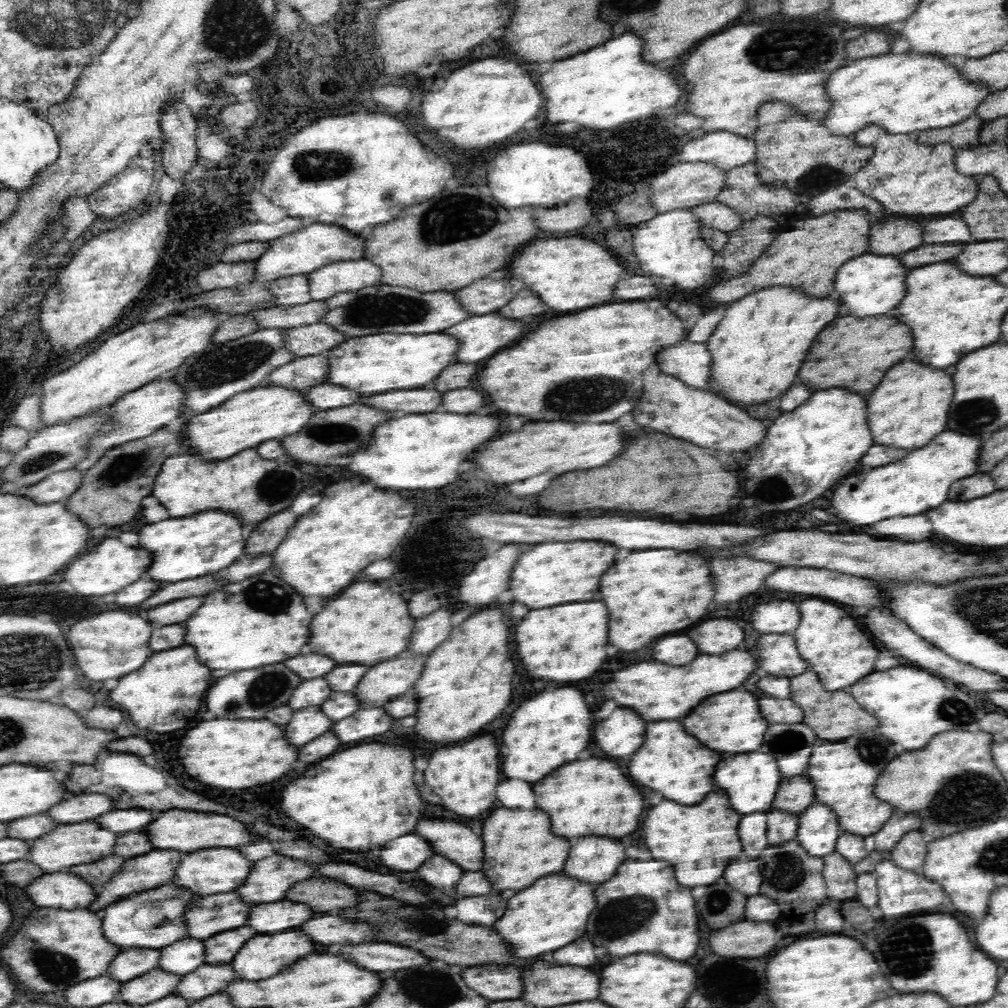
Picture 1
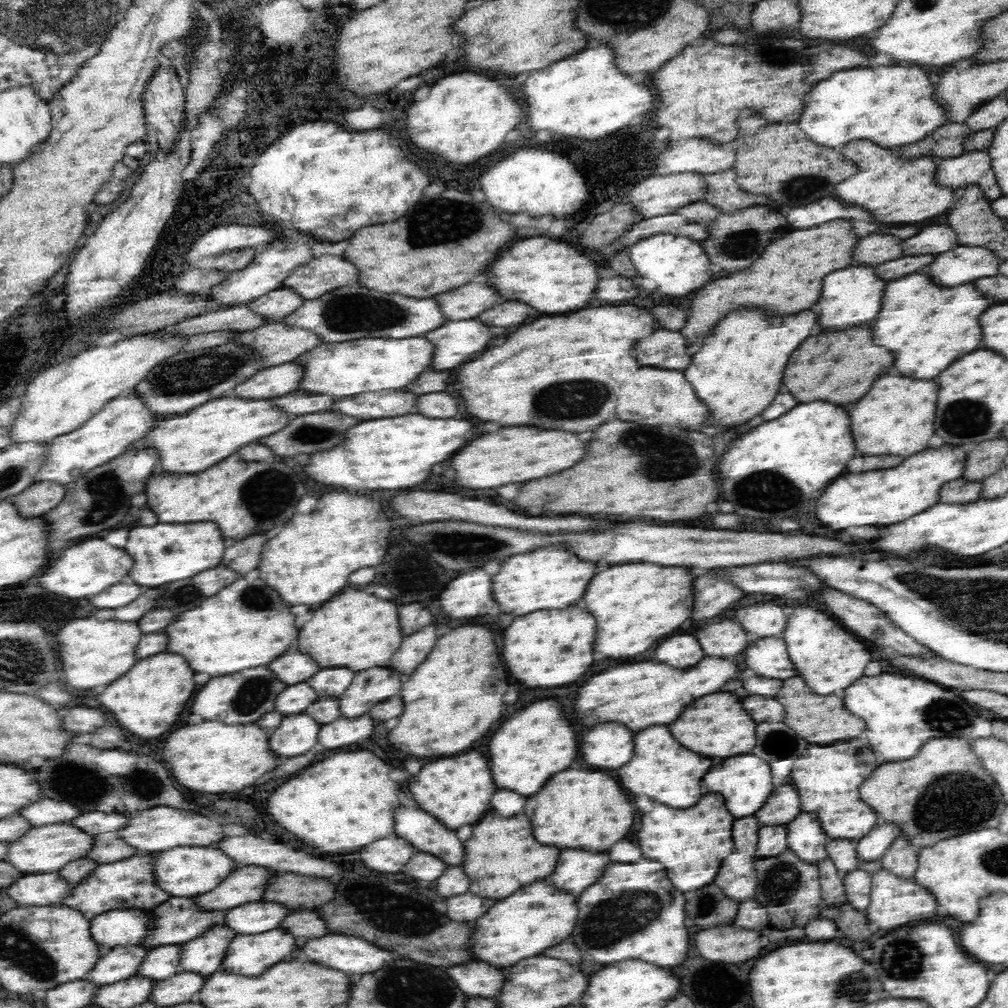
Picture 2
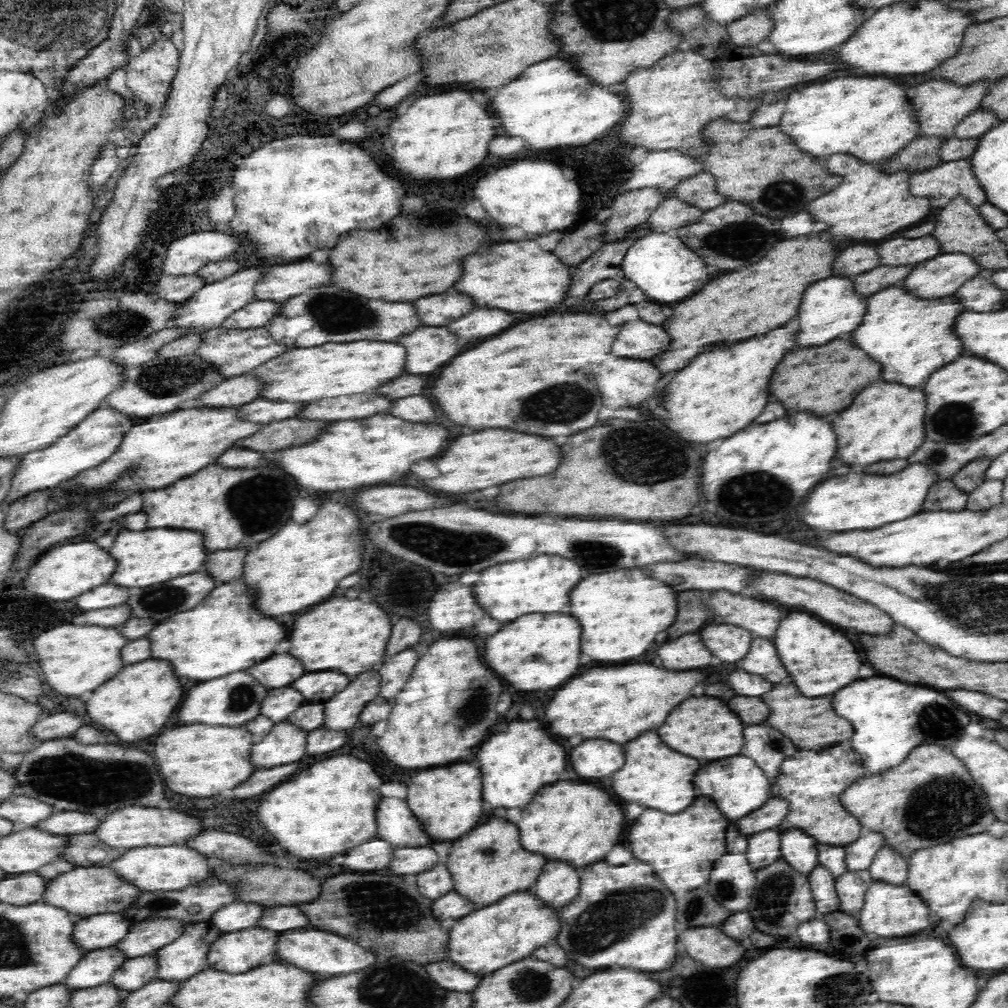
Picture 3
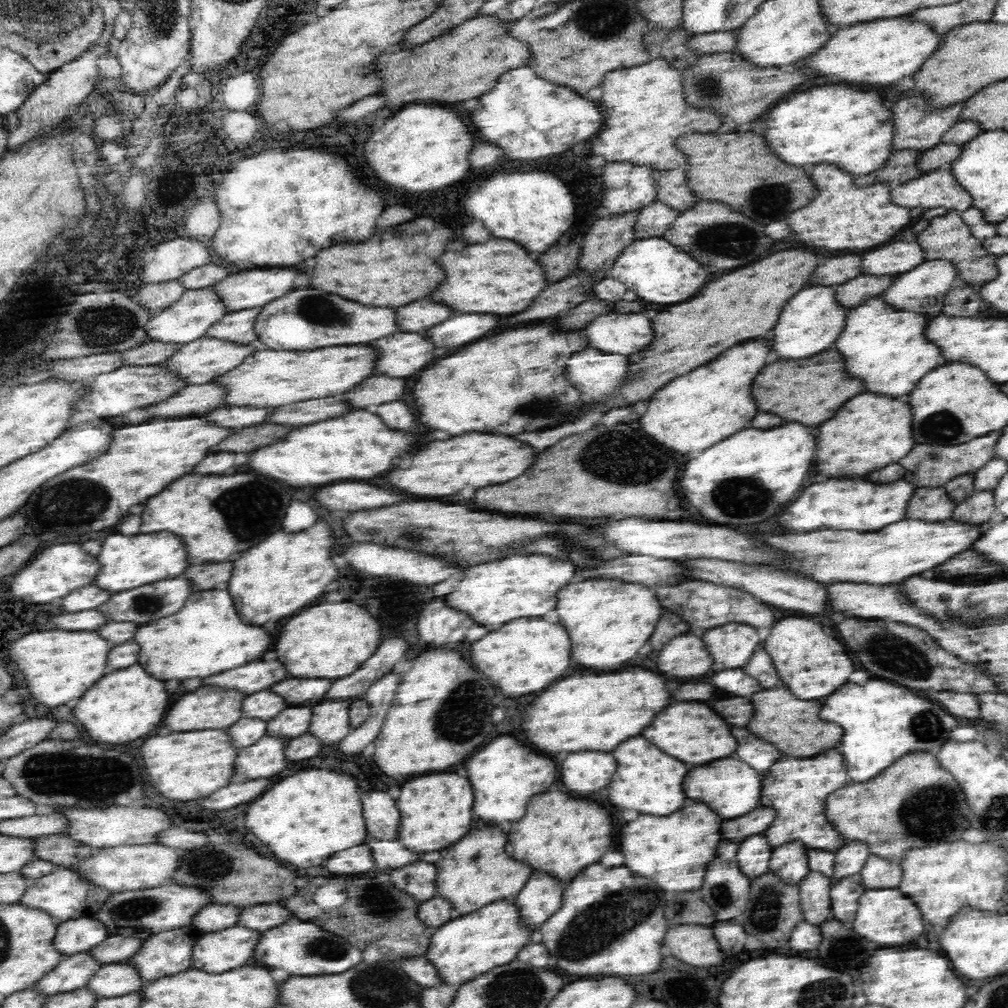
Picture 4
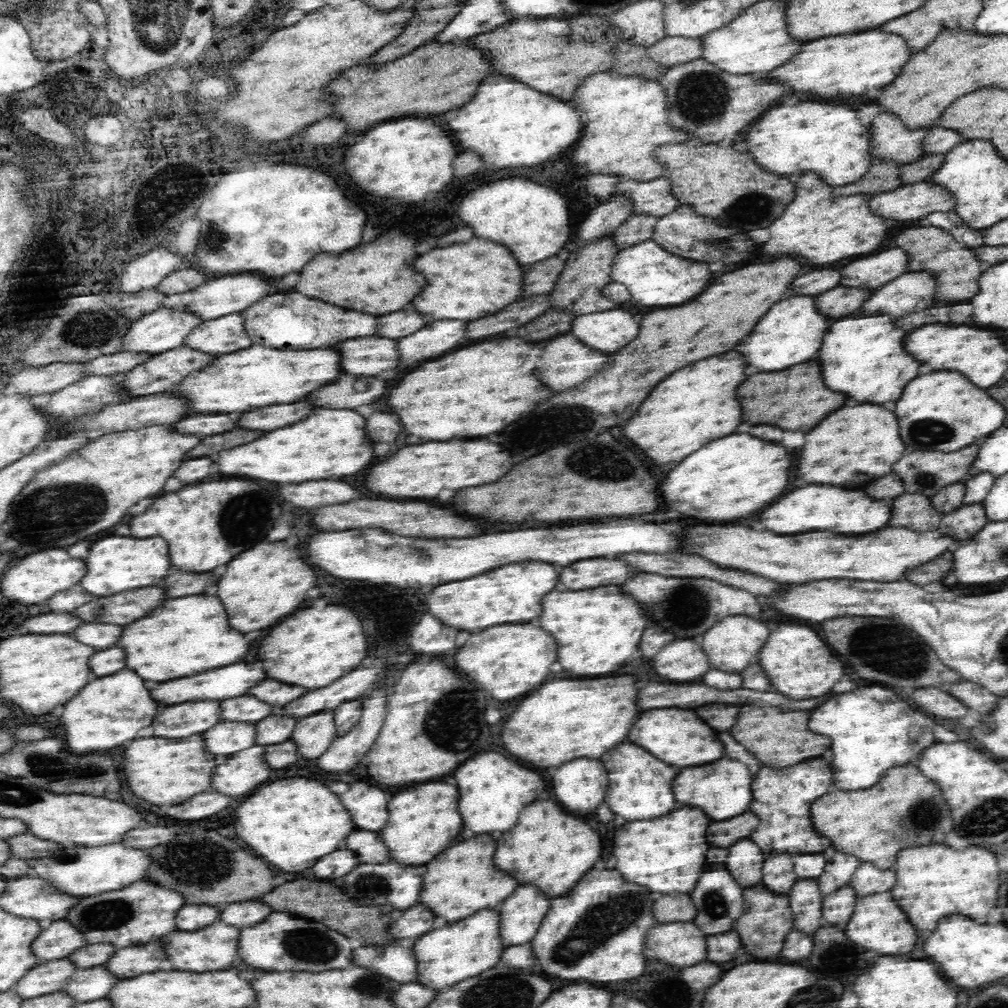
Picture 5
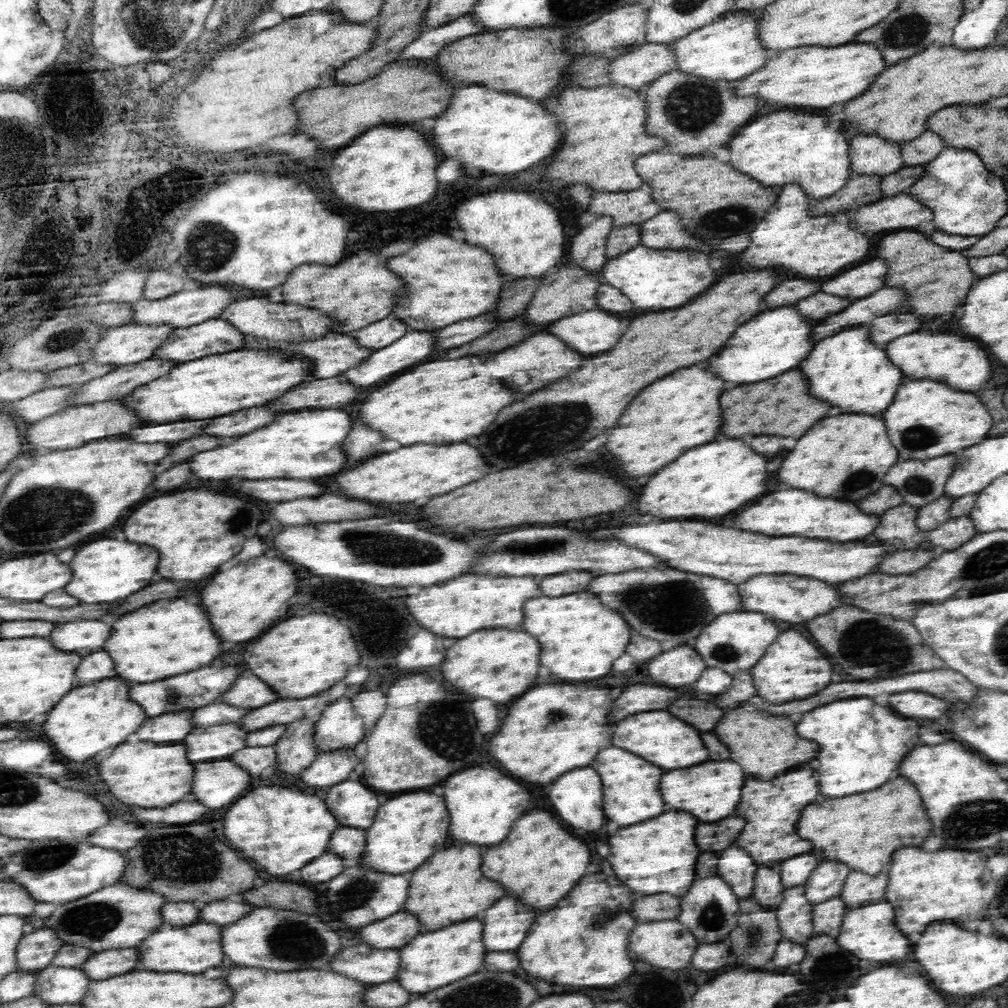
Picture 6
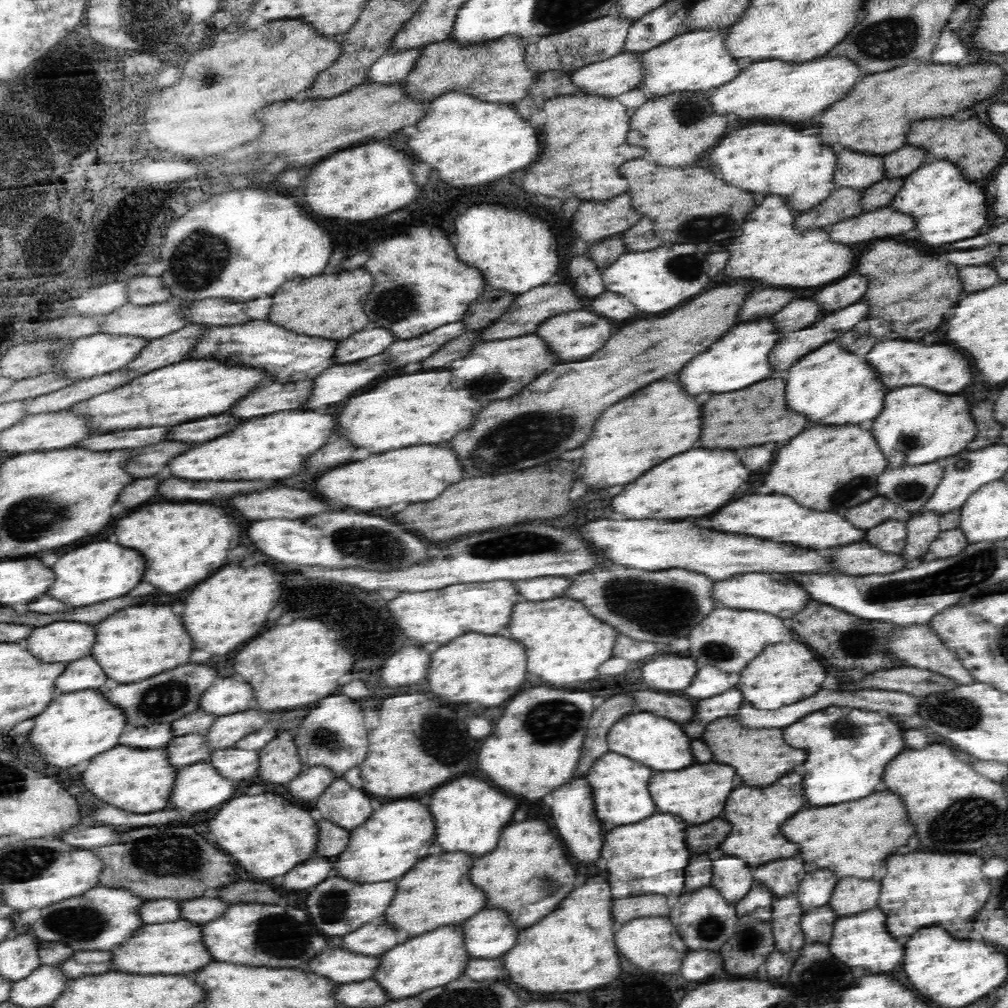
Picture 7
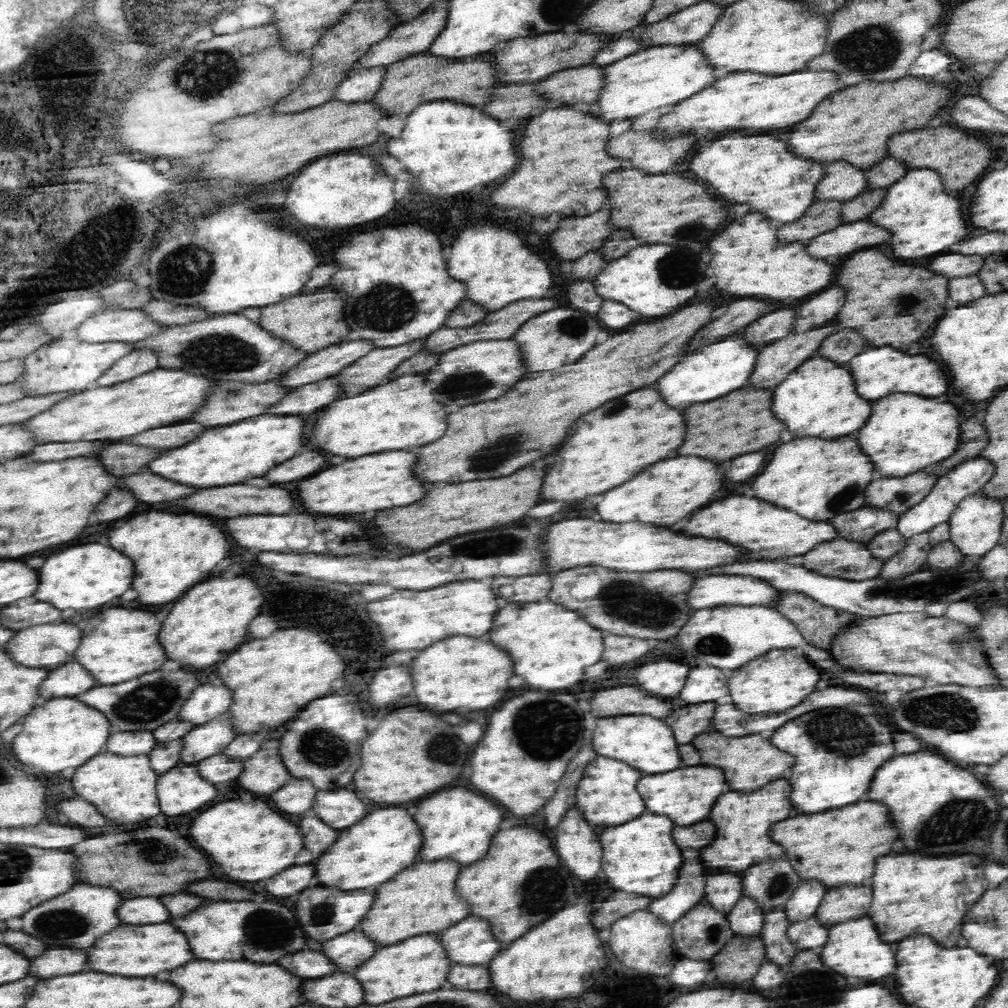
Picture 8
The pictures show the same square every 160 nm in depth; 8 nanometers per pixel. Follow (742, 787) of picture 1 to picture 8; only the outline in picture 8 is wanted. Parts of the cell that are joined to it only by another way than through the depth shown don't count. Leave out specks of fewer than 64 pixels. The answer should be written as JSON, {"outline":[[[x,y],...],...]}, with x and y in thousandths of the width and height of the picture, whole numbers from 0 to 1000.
{"outline":[[[681,760],[661,768],[639,770],[633,776],[633,784],[645,806],[665,810],[673,819],[685,819],[704,810],[704,804],[708,802],[712,788],[720,786],[720,772],[716,764],[708,760]]]}

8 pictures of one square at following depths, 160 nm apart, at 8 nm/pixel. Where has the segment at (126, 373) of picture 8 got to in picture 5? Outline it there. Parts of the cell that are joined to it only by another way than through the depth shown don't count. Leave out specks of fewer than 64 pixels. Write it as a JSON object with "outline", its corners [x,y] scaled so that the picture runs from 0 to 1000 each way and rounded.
{"outline":[[[240,311],[203,317],[189,327],[181,339],[181,342],[189,346],[214,353],[242,347],[250,341],[250,336],[240,321]]]}

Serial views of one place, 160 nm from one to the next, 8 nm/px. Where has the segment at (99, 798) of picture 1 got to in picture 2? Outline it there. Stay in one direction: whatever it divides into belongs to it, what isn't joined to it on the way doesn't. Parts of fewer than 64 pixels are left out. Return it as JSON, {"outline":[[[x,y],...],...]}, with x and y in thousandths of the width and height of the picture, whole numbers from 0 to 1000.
{"outline":[[[40,794],[34,796],[28,802],[22,802],[20,808],[32,817],[32,819],[46,819],[46,817],[56,817],[56,815],[69,815],[71,812],[79,810],[81,804],[73,802],[67,796],[56,796],[56,794]]]}

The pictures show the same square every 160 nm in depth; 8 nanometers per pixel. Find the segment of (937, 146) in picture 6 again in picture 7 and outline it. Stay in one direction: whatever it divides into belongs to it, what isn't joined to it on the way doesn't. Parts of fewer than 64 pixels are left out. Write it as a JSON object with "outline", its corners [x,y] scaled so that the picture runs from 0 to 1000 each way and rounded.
{"outline":[[[897,144],[876,156],[877,176],[900,176],[922,161],[921,154],[907,144]]]}

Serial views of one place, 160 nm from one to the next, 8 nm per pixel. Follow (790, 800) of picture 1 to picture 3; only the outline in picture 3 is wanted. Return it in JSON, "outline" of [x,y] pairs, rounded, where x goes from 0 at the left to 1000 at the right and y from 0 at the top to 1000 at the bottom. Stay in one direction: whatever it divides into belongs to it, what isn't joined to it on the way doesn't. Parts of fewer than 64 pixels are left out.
{"outline":[[[764,792],[756,802],[742,808],[740,812],[734,812],[730,817],[734,819],[736,827],[750,827],[762,821],[772,821],[776,812],[780,812],[780,804],[784,804],[784,800],[780,800],[778,792]]]}

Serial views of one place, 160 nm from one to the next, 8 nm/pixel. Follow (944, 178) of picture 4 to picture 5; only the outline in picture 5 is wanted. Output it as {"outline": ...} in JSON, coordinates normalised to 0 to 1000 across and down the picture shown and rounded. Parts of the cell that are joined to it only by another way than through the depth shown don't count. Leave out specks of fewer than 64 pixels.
{"outline":[[[923,179],[901,183],[883,190],[865,194],[861,203],[872,216],[888,219],[916,218],[920,212],[940,210],[946,195],[937,187],[925,185]]]}

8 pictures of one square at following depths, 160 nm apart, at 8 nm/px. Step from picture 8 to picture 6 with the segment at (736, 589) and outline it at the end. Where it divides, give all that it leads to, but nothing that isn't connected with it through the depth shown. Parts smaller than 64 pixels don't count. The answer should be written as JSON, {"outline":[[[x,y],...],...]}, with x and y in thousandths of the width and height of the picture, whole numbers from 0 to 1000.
{"outline":[[[750,571],[732,581],[734,585],[733,593],[736,593],[734,600],[740,606],[760,607],[760,610],[768,611],[776,617],[786,617],[786,619],[798,619],[804,613],[812,609],[819,609],[819,605],[827,605],[827,601],[835,601],[831,597],[831,585],[827,585],[827,579],[812,577],[806,573],[792,573],[792,571]]]}

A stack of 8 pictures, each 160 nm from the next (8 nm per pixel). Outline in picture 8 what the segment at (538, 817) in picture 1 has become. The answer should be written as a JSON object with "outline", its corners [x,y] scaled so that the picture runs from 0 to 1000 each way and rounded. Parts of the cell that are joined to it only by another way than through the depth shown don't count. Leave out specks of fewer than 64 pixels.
{"outline":[[[438,851],[438,855],[409,857],[405,863],[399,863],[375,881],[367,905],[357,915],[359,923],[375,938],[387,938],[407,929],[438,925],[446,921],[450,915],[456,915],[466,907],[466,899],[462,899],[462,895],[450,887],[450,875],[454,867],[456,859],[454,855],[446,855],[446,851]]]}

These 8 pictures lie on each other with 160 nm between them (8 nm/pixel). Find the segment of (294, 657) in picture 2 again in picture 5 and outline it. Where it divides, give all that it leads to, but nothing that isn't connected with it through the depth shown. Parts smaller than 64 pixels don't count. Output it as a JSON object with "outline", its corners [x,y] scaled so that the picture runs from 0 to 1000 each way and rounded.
{"outline":[[[230,659],[230,661],[216,663],[216,665],[206,665],[206,667],[200,667],[200,669],[192,669],[188,673],[177,673],[177,675],[163,677],[157,683],[149,685],[149,688],[155,696],[165,698],[165,700],[181,698],[181,696],[188,696],[188,694],[219,695],[244,688],[254,677],[258,677],[262,673],[264,673],[264,669],[260,669],[260,663],[252,663],[250,659]]]}

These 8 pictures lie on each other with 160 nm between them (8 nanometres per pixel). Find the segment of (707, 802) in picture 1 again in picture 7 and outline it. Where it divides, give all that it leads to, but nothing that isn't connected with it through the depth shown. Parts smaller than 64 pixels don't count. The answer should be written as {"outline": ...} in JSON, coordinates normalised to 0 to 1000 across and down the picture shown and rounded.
{"outline":[[[647,808],[637,815],[625,819],[611,819],[601,827],[597,849],[603,855],[603,863],[613,869],[613,873],[625,879],[627,889],[635,887],[667,887],[675,889],[679,885],[679,863],[685,853],[685,843],[681,837],[681,815],[669,808]]]}

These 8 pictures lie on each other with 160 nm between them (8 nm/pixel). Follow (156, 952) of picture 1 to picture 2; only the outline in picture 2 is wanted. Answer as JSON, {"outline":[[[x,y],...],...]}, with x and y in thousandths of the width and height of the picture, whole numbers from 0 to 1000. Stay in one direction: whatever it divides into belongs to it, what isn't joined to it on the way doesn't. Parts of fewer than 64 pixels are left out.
{"outline":[[[141,938],[113,938],[104,941],[95,952],[96,955],[91,958],[91,962],[85,964],[83,971],[98,979],[125,972],[137,964],[148,943]]]}

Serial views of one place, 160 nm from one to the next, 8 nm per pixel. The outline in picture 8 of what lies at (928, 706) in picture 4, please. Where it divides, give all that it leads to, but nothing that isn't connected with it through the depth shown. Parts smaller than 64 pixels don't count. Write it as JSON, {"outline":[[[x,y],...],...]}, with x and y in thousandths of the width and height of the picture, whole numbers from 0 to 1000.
{"outline":[[[813,702],[796,708],[772,722],[766,738],[790,750],[784,792],[792,808],[819,806],[859,792],[863,772],[867,772],[875,756],[887,750],[883,722],[865,708],[851,708],[841,702]]]}

